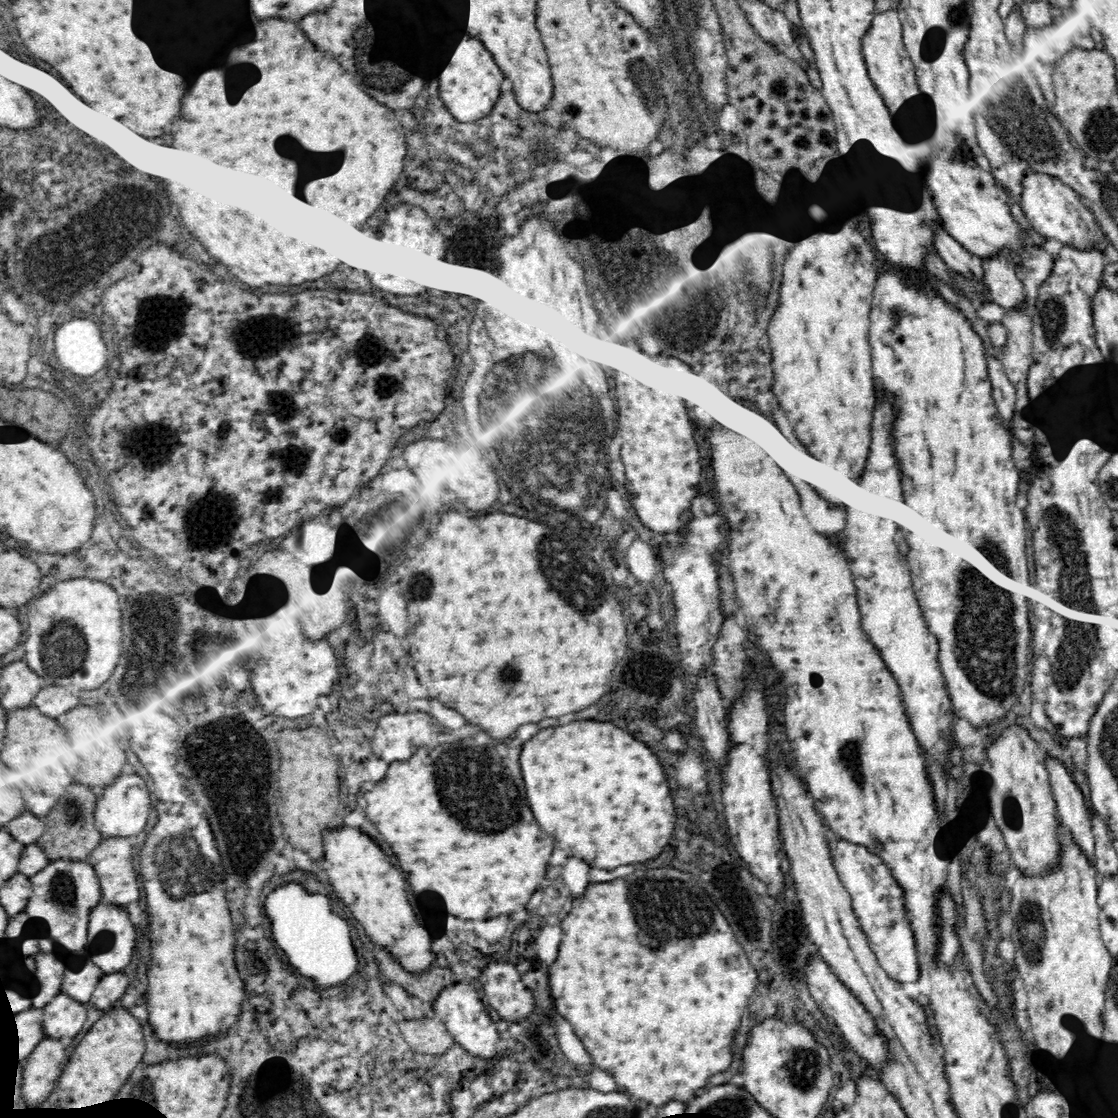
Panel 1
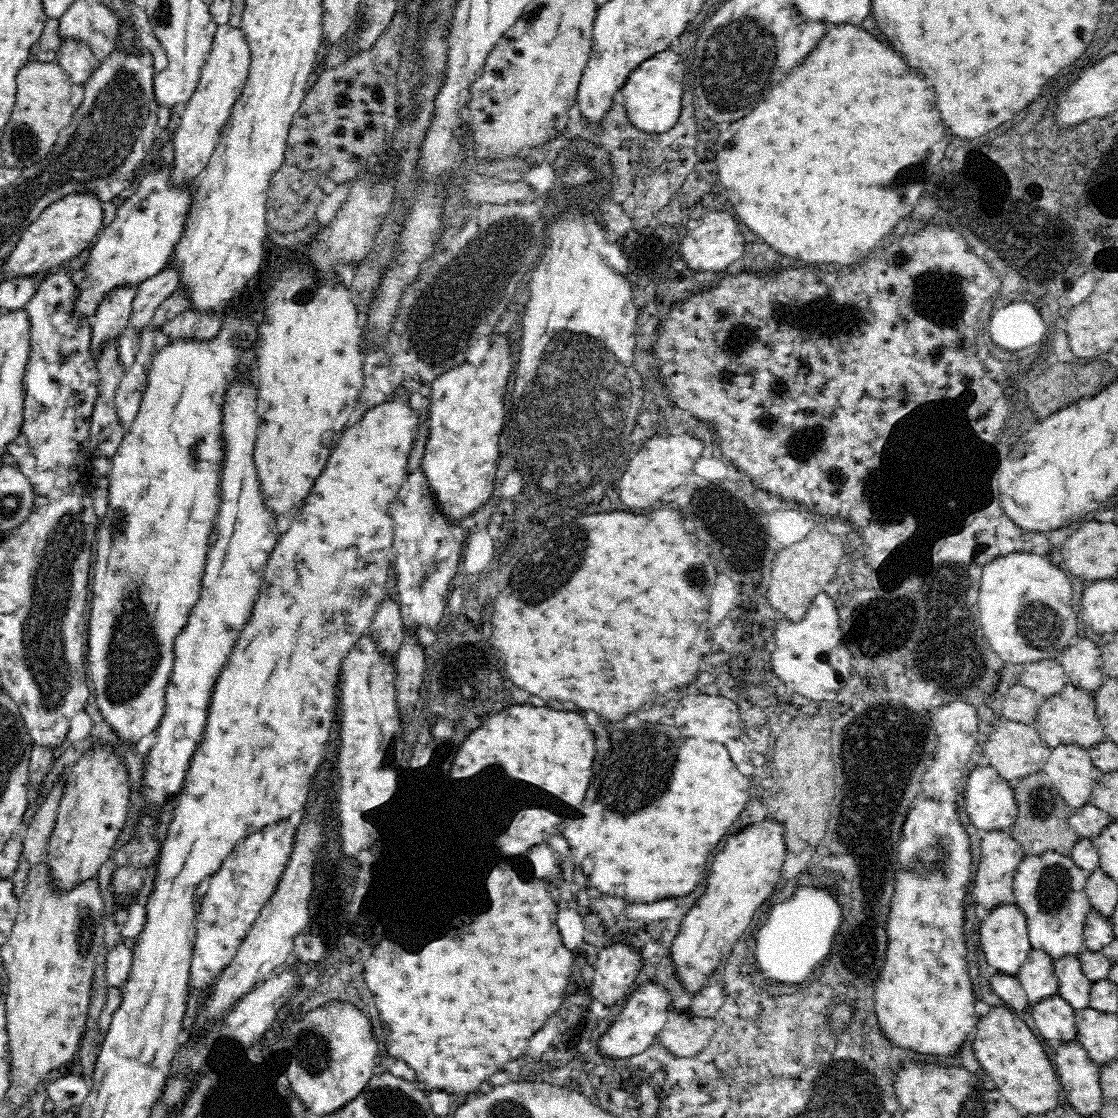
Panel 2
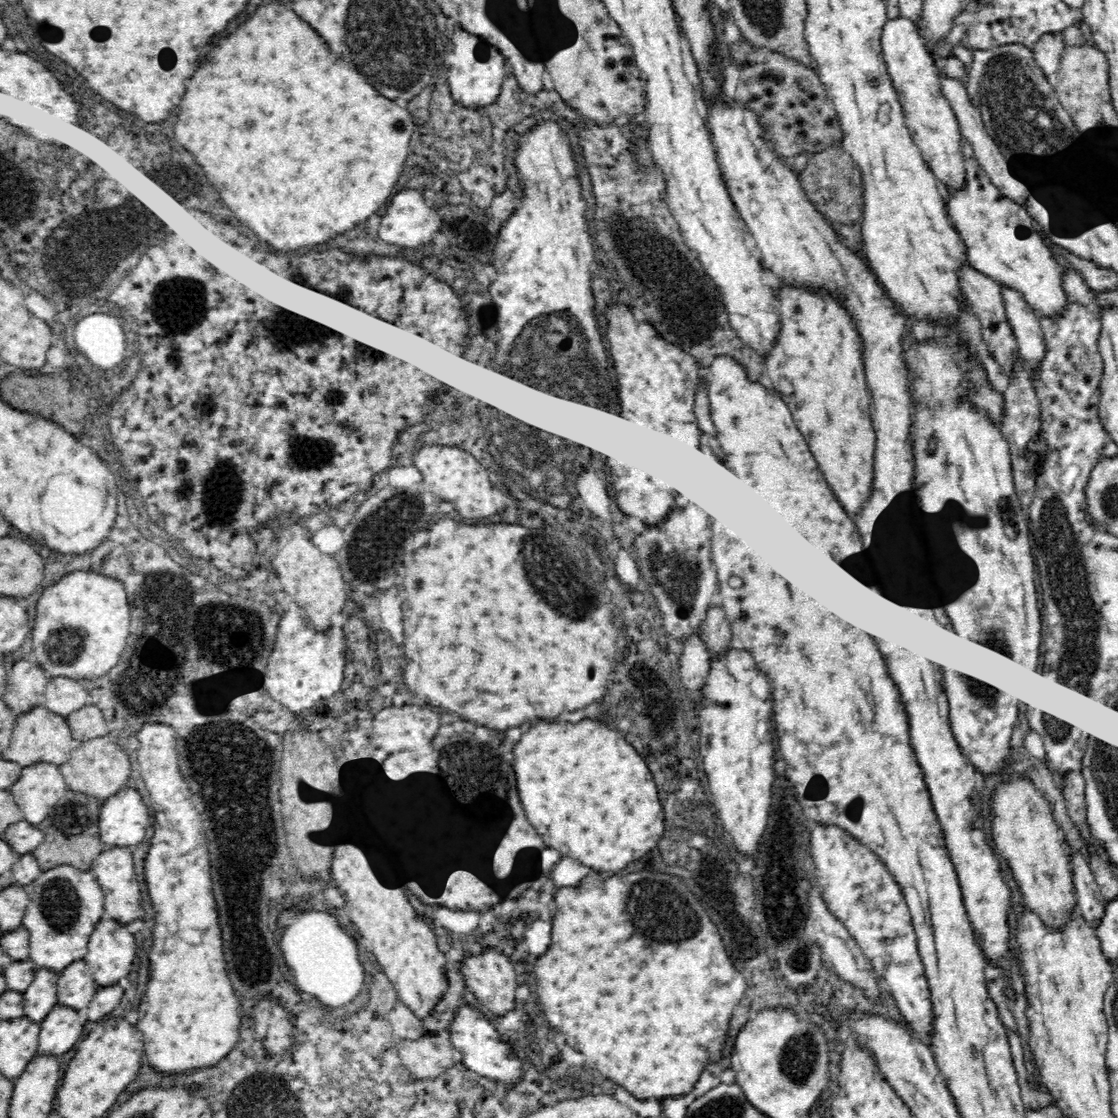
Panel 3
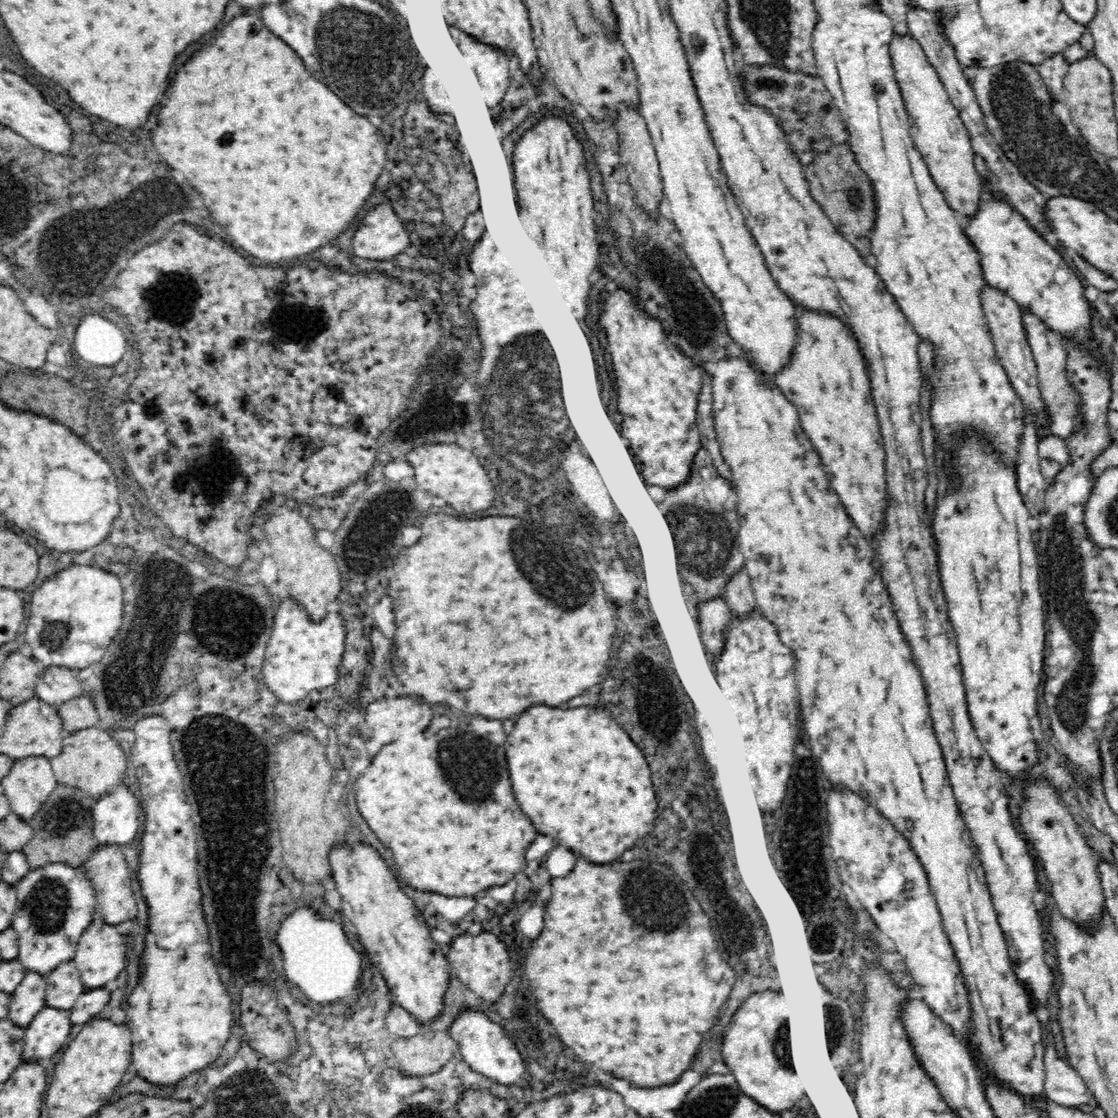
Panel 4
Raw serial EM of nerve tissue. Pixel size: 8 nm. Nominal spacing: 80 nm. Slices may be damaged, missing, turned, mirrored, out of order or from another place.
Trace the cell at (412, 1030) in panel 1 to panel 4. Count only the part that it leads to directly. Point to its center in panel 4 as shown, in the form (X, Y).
(427, 1054)

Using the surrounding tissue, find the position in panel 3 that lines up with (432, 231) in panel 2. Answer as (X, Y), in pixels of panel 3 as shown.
(692, 218)

